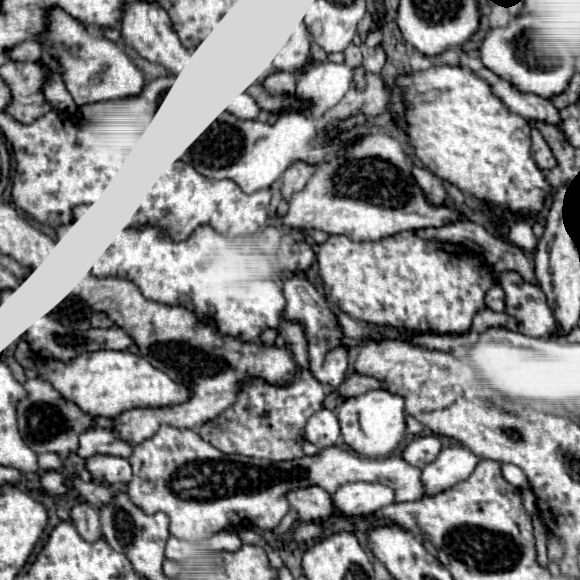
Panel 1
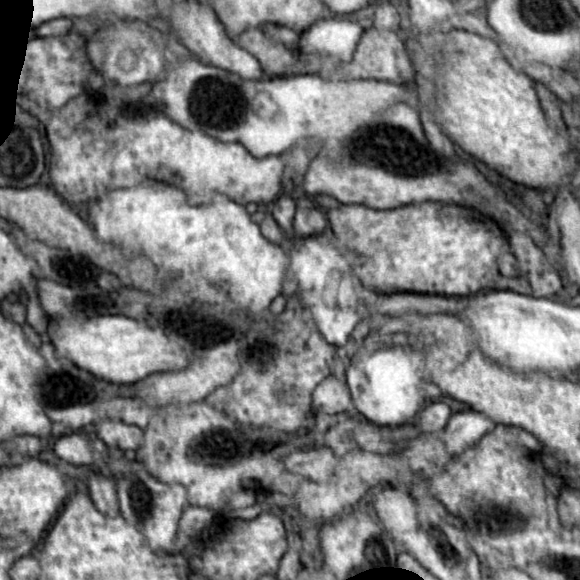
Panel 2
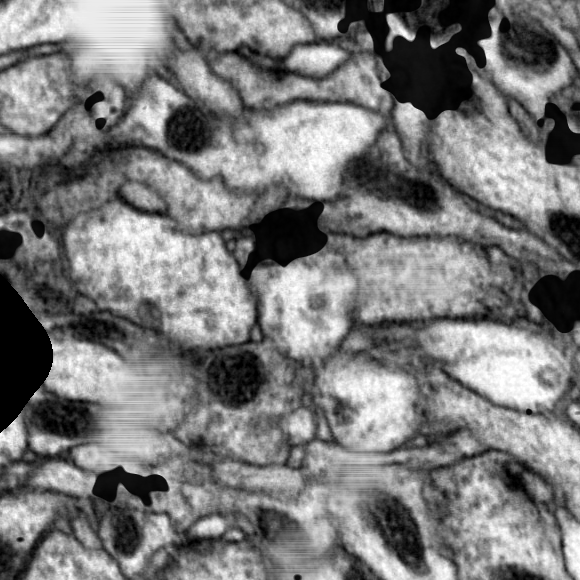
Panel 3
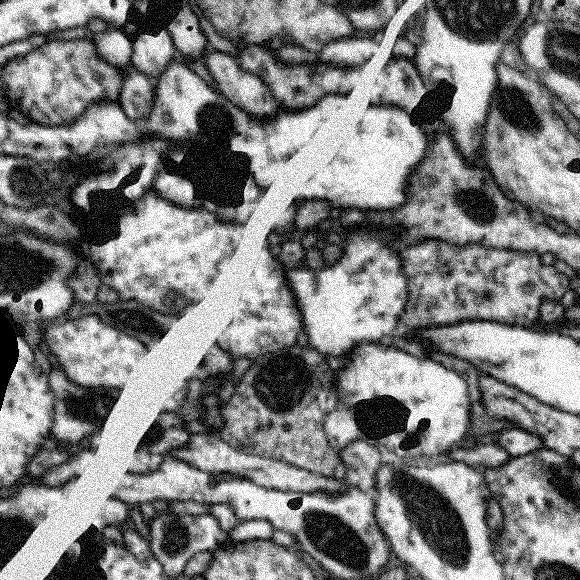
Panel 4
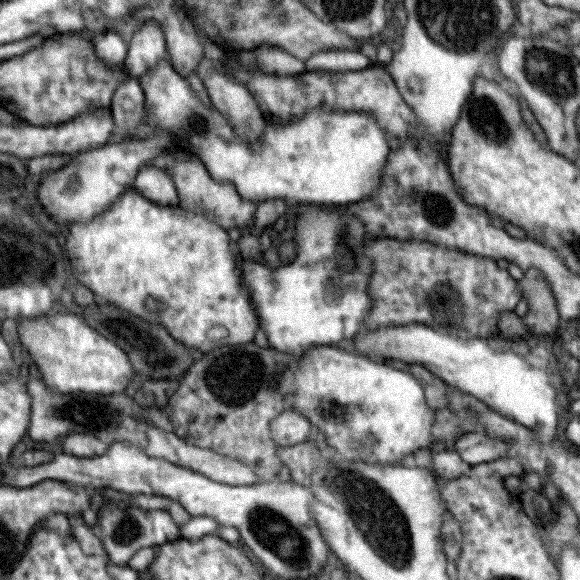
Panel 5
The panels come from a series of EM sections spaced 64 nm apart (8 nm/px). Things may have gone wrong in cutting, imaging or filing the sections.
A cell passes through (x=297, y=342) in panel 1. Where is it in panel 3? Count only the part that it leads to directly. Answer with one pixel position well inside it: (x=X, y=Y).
(x=244, y=390)

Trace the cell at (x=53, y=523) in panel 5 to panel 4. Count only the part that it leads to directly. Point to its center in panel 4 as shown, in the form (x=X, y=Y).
(x=114, y=534)

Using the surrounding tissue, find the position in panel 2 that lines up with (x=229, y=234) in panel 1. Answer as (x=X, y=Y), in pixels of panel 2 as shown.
(x=243, y=201)

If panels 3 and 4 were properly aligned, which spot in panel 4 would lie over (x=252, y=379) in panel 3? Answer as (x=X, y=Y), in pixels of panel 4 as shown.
(x=298, y=381)

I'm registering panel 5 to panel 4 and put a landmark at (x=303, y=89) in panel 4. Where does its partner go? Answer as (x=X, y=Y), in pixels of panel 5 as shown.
(x=288, y=98)

